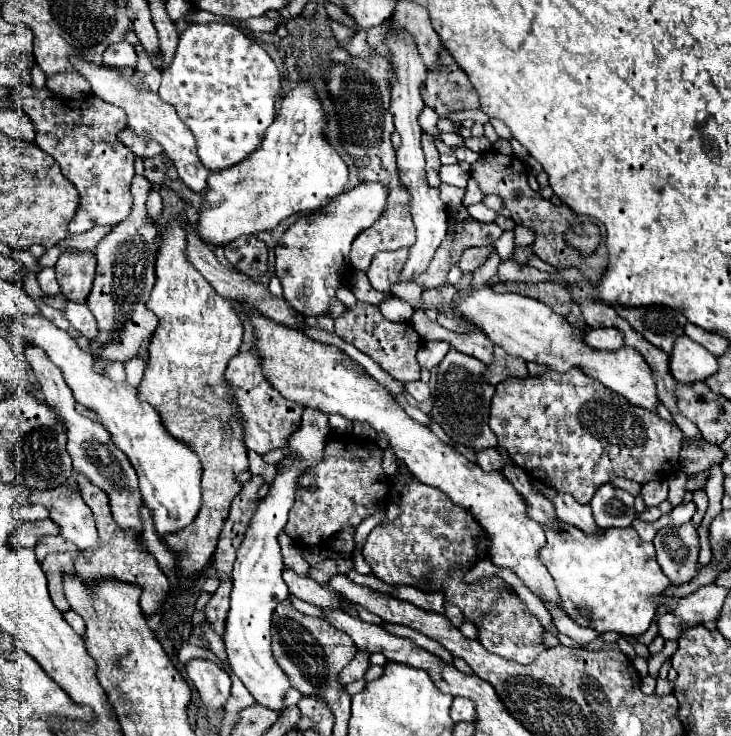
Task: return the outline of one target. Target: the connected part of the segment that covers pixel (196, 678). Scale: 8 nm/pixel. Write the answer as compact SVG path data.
M190 660L186 664L186 672L200 692L206 710L210 714L218 714L230 696L230 676L208 660Z

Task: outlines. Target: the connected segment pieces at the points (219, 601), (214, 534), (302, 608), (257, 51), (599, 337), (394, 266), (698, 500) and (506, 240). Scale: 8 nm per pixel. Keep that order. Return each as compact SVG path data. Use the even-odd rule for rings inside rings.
M230 578L222 580L206 606L206 620L210 622L212 630L218 634L224 634L224 622L230 606L230 590L232 590L232 580Z
M174 218L162 232L162 244L156 258L156 284L152 288L150 300L146 302L148 310L152 310L158 316L158 328L150 340L150 360L144 372L144 378L138 386L138 398L152 404L162 420L168 432L174 438L180 438L196 454L200 456L204 474L202 474L202 508L196 516L194 524L186 526L184 530L176 534L168 534L166 544L172 552L180 554L180 568L184 576L190 576L194 572L200 572L208 560L212 558L218 542L218 534L222 530L222 524L228 516L230 504L234 496L240 492L242 484L236 482L236 476L244 470L248 470L248 456L244 446L244 434L242 434L242 420L238 412L234 410L234 394L232 386L224 378L228 358L232 358L240 346L242 346L242 334L244 326L238 312L238 302L230 298L220 298L216 290L212 290L212 284L202 278L202 274L188 262L186 256L186 242L188 242L188 230L184 226L182 218Z
M290 595L289 599L292 603L292 605L300 612L310 615L310 616L316 616L319 618L324 619L324 614L322 614L321 609L318 607L309 604L299 598L296 598L295 596Z
M226 22L190 24L180 36L172 64L162 72L160 98L172 104L184 124L192 130L198 144L198 158L210 170L222 170L242 162L262 142L266 128L274 122L276 100L282 96L282 78L268 52L252 38L244 36L236 26Z
M598 328L598 330L586 330L584 342L590 348L596 350L620 350L624 346L622 332L616 328Z
M408 250L396 252L380 252L372 258L368 280L376 290L388 292L392 282L400 282L400 270L408 258Z
M698 490L693 493L693 502L697 506L697 511L692 517L691 523L697 529L700 526L708 508L708 497L704 490Z
M514 230L504 232L494 244L501 261L512 258L514 246Z

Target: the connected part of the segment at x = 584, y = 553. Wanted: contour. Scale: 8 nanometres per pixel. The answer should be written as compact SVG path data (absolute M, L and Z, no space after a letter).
M566 526L564 530L546 528L546 546L540 550L540 560L552 574L562 606L568 616L580 626L590 626L598 632L618 632L622 636L642 636L656 612L656 598L670 586L668 578L660 570L654 544L642 542L634 528L608 528L602 536L588 536L574 526Z

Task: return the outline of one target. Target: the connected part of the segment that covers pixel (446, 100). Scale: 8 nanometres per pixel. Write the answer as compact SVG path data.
M444 52L438 64L440 66L436 66L434 70L428 70L428 78L422 86L422 98L426 106L434 108L440 118L444 118L446 112L452 110L478 108L480 98L456 60L448 52Z

